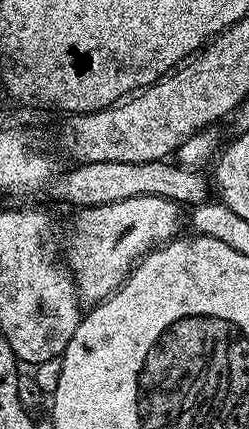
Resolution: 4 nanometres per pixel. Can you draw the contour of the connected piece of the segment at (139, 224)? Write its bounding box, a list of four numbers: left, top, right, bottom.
[64,195,184,305]

